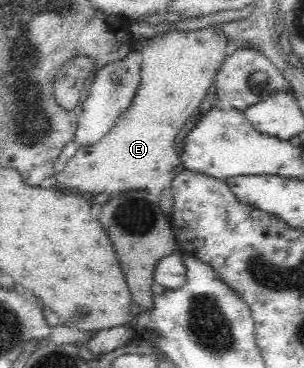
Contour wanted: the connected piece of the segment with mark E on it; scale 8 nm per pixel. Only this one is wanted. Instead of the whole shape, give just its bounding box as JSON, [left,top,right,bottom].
[50,26,232,217]

